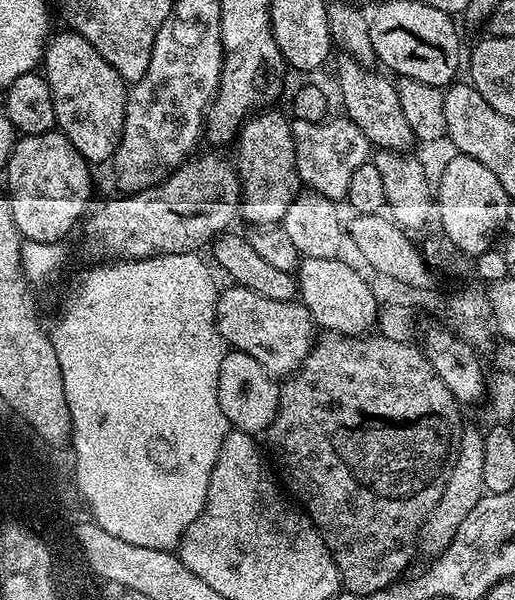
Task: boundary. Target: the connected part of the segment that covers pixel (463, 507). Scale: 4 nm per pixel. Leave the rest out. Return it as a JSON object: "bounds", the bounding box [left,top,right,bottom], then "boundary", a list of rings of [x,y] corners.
{"bounds":[417,428,487,559],"boundary":[[[464,428],[459,433],[459,446],[455,449],[455,462],[453,471],[449,471],[449,483],[445,483],[445,491],[441,499],[437,499],[437,507],[424,520],[419,529],[417,549],[420,554],[424,553],[427,559],[434,559],[453,543],[453,535],[457,535],[457,527],[465,520],[465,515],[477,507],[477,503],[487,493],[485,487],[485,474],[482,466],[485,464],[484,432],[479,429]]]}

